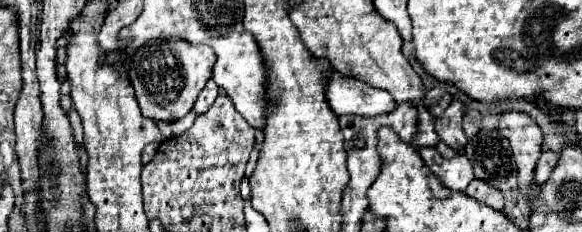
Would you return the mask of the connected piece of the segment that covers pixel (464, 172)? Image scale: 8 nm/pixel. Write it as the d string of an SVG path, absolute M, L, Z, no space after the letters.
M429 146L419 148L419 154L423 156L423 160L431 168L431 172L435 172L441 178L441 182L451 190L465 192L467 184L475 178L471 162L465 156L443 158L435 148L429 148Z

